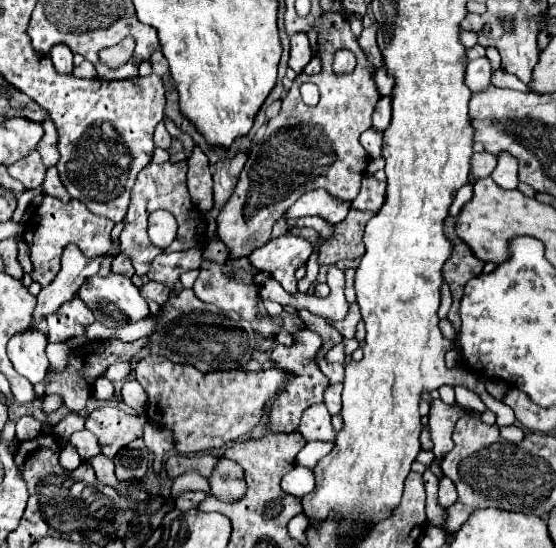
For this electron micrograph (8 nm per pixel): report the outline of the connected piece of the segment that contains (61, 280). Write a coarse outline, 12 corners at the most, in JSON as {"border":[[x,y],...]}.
{"border":[[75,245],[61,256],[59,275],[37,295],[33,323],[49,317],[99,271]]}

